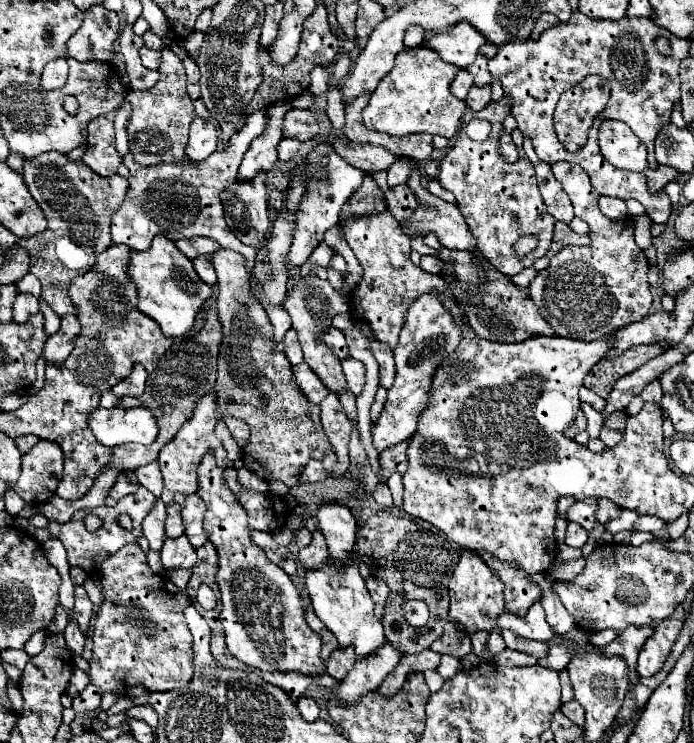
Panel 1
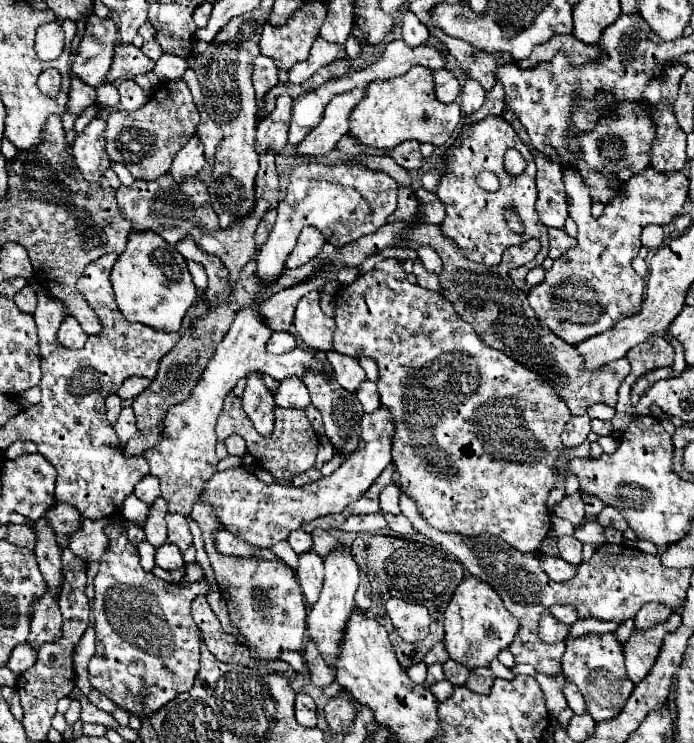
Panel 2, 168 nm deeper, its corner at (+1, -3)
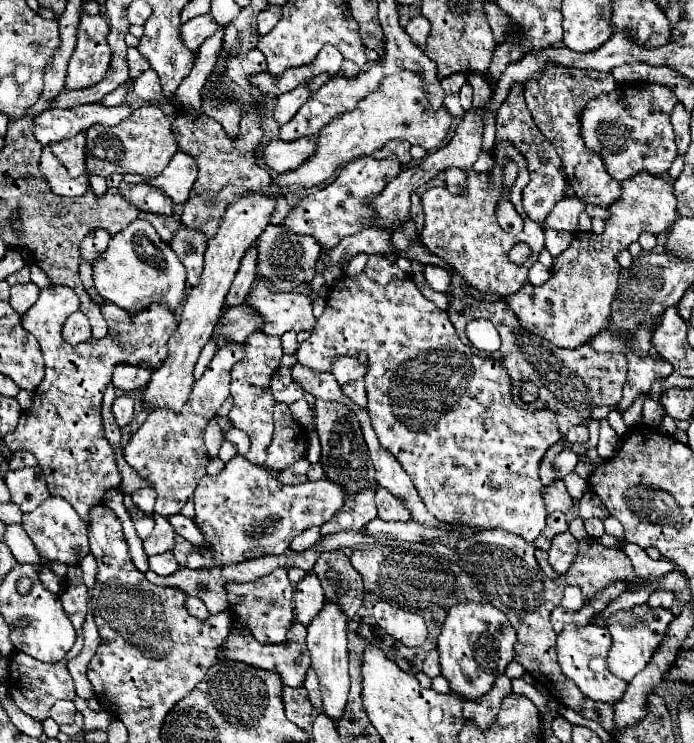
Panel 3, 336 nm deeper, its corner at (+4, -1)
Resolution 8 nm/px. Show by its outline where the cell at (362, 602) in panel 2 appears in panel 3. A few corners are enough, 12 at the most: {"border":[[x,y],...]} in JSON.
{"border":[[343,551],[319,555],[313,571],[347,619],[363,605],[363,579]]}

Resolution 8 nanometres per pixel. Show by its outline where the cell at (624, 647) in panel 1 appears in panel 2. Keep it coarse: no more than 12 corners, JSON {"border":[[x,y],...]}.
{"border":[[646,603],[634,617],[636,629],[646,631],[664,623],[672,613],[666,605]]}

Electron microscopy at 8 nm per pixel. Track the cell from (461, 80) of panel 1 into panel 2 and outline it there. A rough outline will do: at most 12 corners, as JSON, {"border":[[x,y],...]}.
{"border":[[432,71],[438,101],[454,103],[460,93],[454,73]]}

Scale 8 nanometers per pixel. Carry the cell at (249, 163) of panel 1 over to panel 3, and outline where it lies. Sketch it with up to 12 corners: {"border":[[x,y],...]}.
{"border":[[305,85],[277,99],[273,117],[279,125],[291,121],[309,99]]}

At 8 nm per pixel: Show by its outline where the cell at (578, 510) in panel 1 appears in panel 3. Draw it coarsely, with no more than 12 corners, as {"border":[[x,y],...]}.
{"border":[[561,479],[545,487],[547,513],[567,513],[575,501]]}

